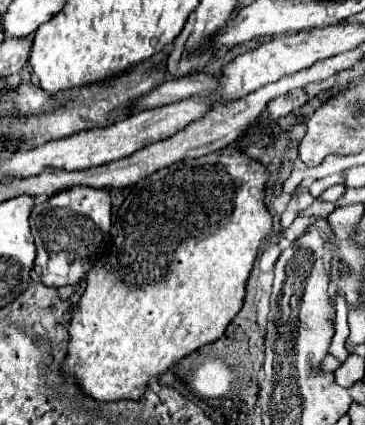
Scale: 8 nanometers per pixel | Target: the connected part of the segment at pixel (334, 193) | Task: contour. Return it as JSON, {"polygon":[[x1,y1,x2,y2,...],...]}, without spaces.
{"polygon":[[335,185,330,187,321,194,319,200,324,202,335,202,343,195,345,189,346,187,343,185]]}

